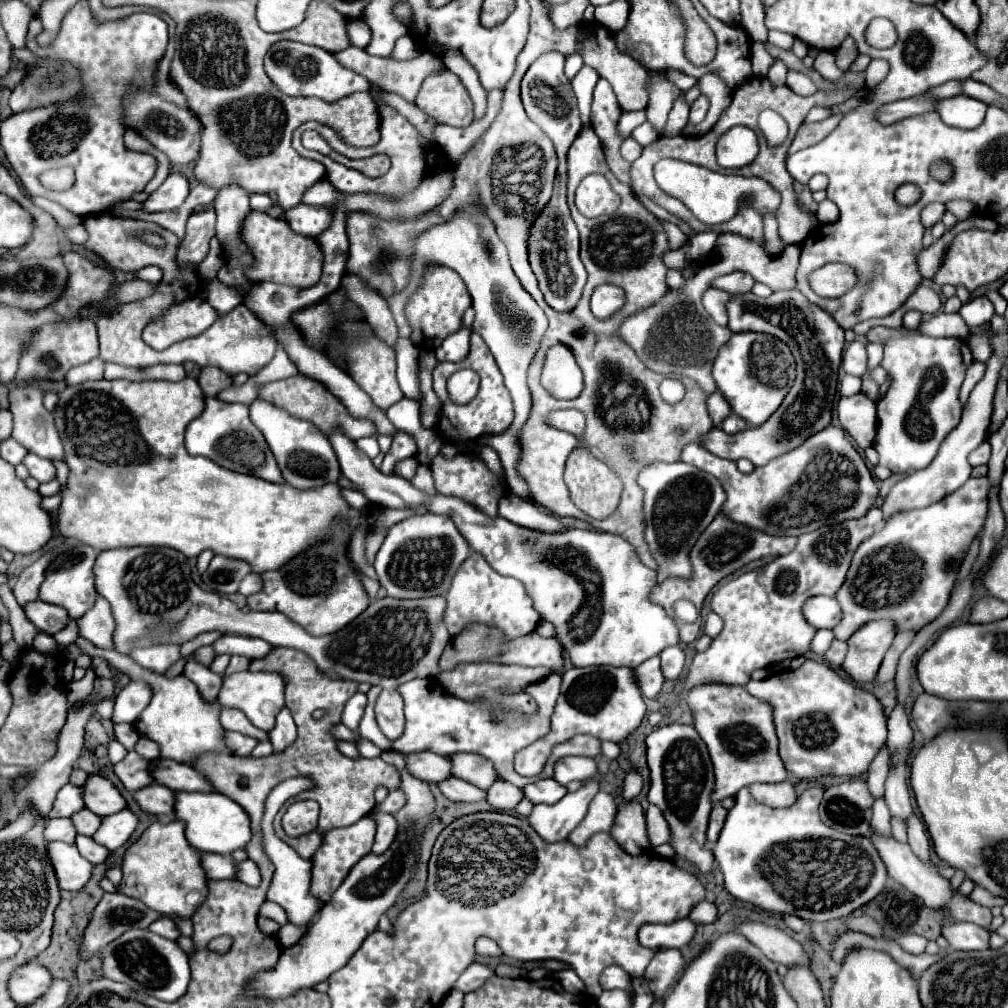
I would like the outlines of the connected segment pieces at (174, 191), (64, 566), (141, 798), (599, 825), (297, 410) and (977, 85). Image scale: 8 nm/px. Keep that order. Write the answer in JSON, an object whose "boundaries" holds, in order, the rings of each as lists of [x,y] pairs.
{"boundaries":[[[[173,172],[153,194],[149,194],[149,198],[143,202],[143,208],[148,212],[179,208],[189,194],[189,186],[189,178]]],[[[77,544],[69,552],[61,554],[47,570],[45,582],[39,588],[39,600],[65,608],[73,620],[83,616],[93,606],[95,596],[97,596],[97,592],[93,588],[95,558],[97,558],[97,550],[91,548],[91,546],[85,546],[85,544]]],[[[149,784],[149,788],[141,788],[133,794],[139,808],[153,816],[171,816],[173,814],[173,790],[161,784]]],[[[599,792],[591,804],[589,804],[589,812],[587,816],[581,820],[581,824],[569,834],[569,842],[573,842],[575,846],[583,846],[593,834],[597,832],[609,832],[609,828],[613,826],[613,818],[617,814],[617,806],[611,798],[611,794],[607,792]]],[[[301,374],[259,386],[259,398],[273,402],[273,406],[283,408],[297,418],[313,422],[325,436],[331,436],[335,430],[345,432],[349,440],[359,440],[363,436],[377,434],[377,428],[373,428],[371,420],[353,420],[353,416],[345,412],[345,406],[341,404],[341,400],[337,400],[337,396],[333,396],[331,392],[325,392],[325,386],[317,384],[317,380],[309,380],[307,376],[301,376]]],[[[965,80],[963,82],[963,94],[965,96],[971,96],[971,98],[977,98],[985,104],[993,104],[993,106],[1003,106],[1007,100],[1003,98],[1001,100],[1001,94],[997,94],[993,88],[989,88],[987,84],[981,84],[981,82],[975,82],[975,80]]]]}

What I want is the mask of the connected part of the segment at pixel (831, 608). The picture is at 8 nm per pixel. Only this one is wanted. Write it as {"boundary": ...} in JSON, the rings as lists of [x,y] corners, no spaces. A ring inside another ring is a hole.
{"boundary":[[[813,596],[803,604],[803,616],[815,628],[833,628],[841,620],[841,608],[835,598]]]}

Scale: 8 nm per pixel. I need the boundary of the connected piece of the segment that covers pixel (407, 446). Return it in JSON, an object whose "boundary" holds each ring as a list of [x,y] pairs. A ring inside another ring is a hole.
{"boundary":[[[397,432],[393,436],[393,444],[391,444],[391,448],[385,454],[385,460],[381,464],[381,472],[393,474],[393,468],[397,466],[397,462],[401,462],[405,458],[413,458],[415,454],[417,454],[417,444],[415,444],[413,436],[409,436],[407,432]]]}

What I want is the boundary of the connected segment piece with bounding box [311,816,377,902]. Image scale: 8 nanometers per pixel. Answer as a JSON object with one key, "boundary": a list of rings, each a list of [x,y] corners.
{"boundary":[[[371,816],[361,818],[357,824],[349,826],[349,828],[333,828],[325,834],[323,844],[319,846],[317,854],[313,856],[313,884],[311,884],[311,892],[321,898],[323,902],[329,902],[331,894],[341,886],[343,878],[349,874],[349,870],[371,852],[373,846],[373,838],[377,832],[377,824]]]}

